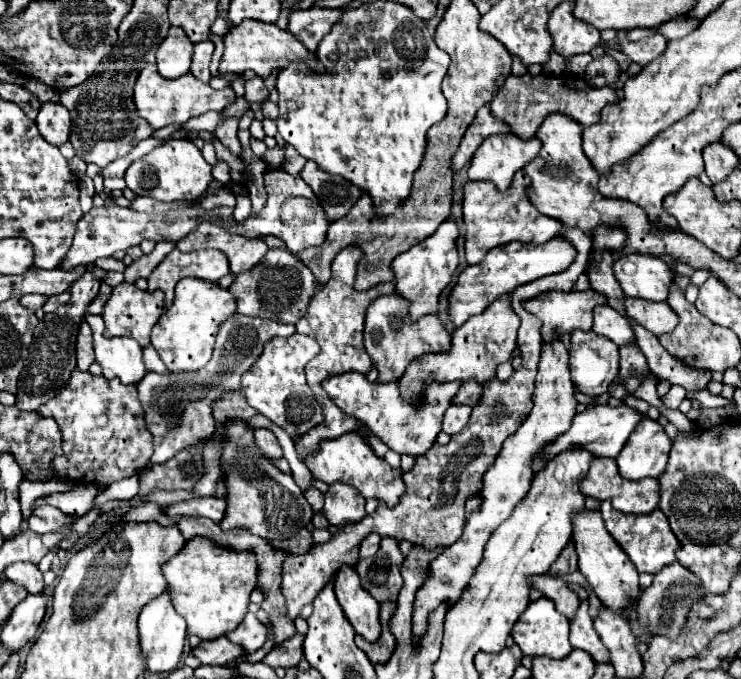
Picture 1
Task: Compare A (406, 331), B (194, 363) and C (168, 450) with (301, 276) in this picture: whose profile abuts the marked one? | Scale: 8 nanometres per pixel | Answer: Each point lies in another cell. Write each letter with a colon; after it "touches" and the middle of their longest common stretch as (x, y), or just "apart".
A: apart
B: touches (234, 298)
C: touches (248, 315)

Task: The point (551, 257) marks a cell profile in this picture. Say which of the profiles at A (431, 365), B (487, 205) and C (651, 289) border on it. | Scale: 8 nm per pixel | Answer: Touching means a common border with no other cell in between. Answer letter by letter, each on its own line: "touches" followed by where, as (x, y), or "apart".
A: touches (484, 310)
B: touches (511, 241)
C: apart

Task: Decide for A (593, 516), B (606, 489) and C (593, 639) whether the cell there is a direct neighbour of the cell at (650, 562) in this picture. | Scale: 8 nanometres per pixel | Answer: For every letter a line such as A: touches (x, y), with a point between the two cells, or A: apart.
A: touches (616, 542)
B: touches (624, 512)
C: apart

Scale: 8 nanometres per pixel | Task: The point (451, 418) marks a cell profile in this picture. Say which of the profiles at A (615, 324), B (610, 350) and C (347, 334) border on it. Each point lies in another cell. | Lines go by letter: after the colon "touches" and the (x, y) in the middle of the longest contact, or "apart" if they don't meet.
A: apart
B: apart
C: apart

